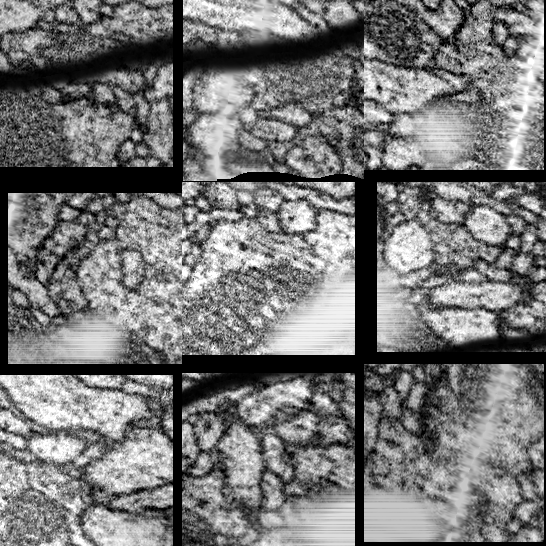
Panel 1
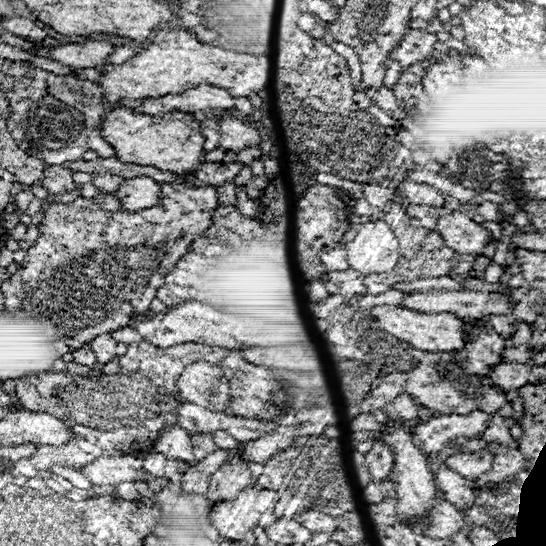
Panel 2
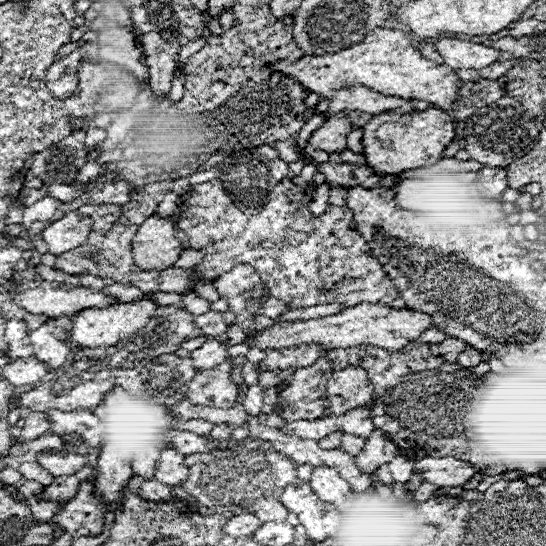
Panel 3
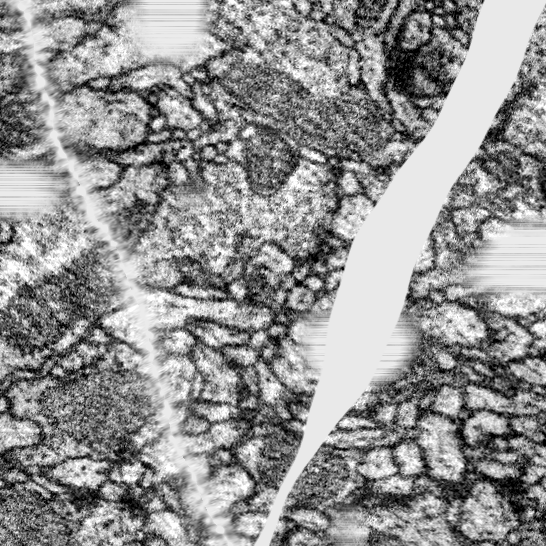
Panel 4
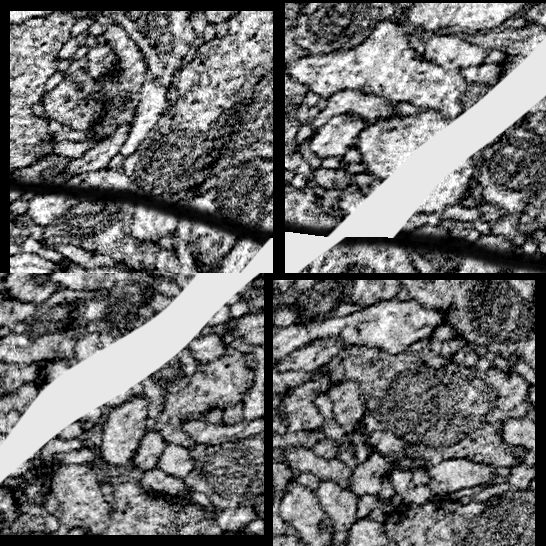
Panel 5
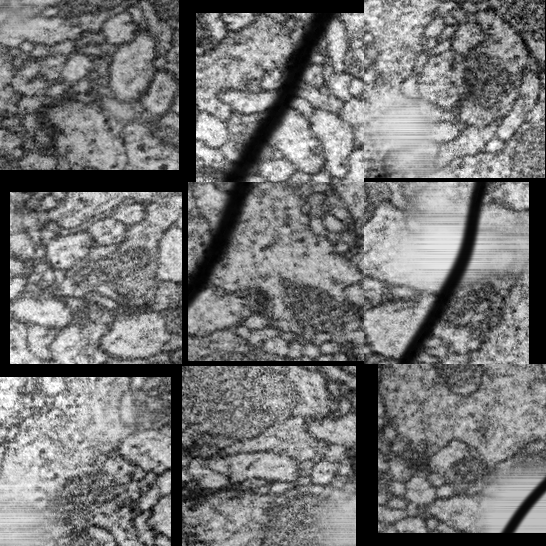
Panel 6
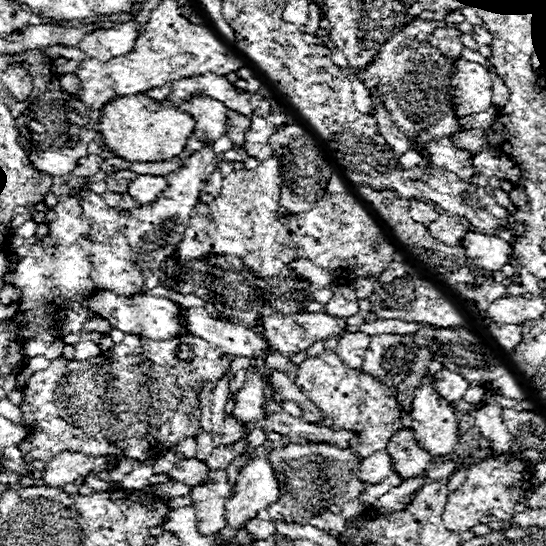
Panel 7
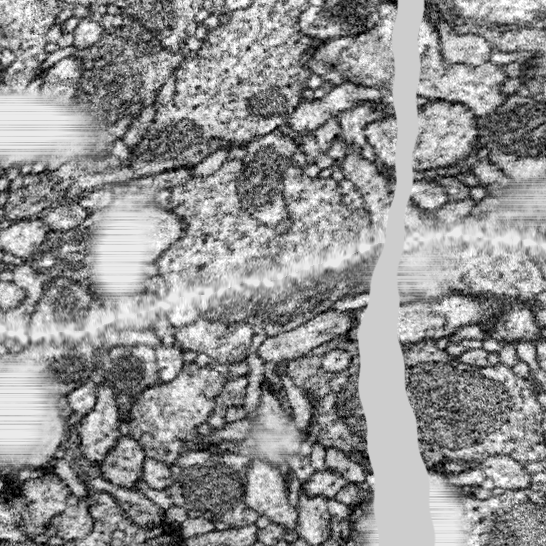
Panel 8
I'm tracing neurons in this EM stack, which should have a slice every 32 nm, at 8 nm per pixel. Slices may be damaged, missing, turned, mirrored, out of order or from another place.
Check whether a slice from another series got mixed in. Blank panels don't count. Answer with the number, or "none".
none

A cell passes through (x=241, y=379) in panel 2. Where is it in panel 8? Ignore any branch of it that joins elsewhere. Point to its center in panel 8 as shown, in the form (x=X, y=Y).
(x=270, y=416)

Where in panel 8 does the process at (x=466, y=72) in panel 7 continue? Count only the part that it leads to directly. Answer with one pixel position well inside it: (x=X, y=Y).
(x=58, y=88)

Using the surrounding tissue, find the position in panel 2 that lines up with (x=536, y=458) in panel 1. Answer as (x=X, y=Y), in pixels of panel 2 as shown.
(x=330, y=262)

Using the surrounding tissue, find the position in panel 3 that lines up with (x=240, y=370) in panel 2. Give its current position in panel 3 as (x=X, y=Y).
(x=317, y=372)

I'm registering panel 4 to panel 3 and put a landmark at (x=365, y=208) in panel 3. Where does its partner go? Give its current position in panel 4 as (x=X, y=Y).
(x=149, y=187)

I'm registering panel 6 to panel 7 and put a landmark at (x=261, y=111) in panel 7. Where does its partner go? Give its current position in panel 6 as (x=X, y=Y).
(x=123, y=510)

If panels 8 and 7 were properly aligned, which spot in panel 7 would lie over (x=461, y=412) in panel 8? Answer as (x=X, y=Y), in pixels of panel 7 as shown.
(x=104, y=406)

